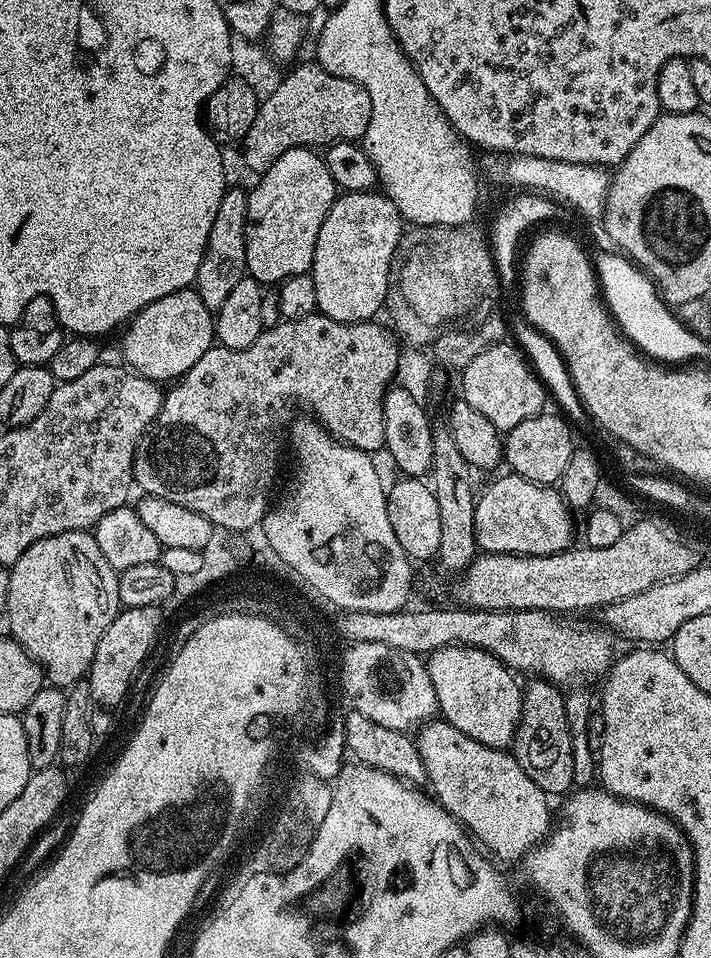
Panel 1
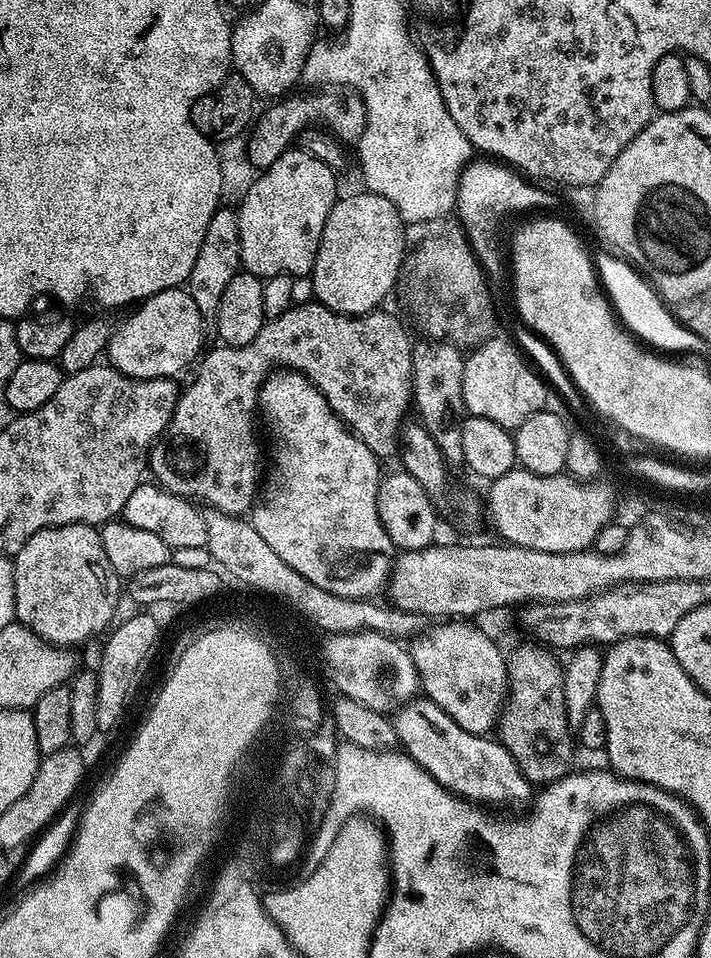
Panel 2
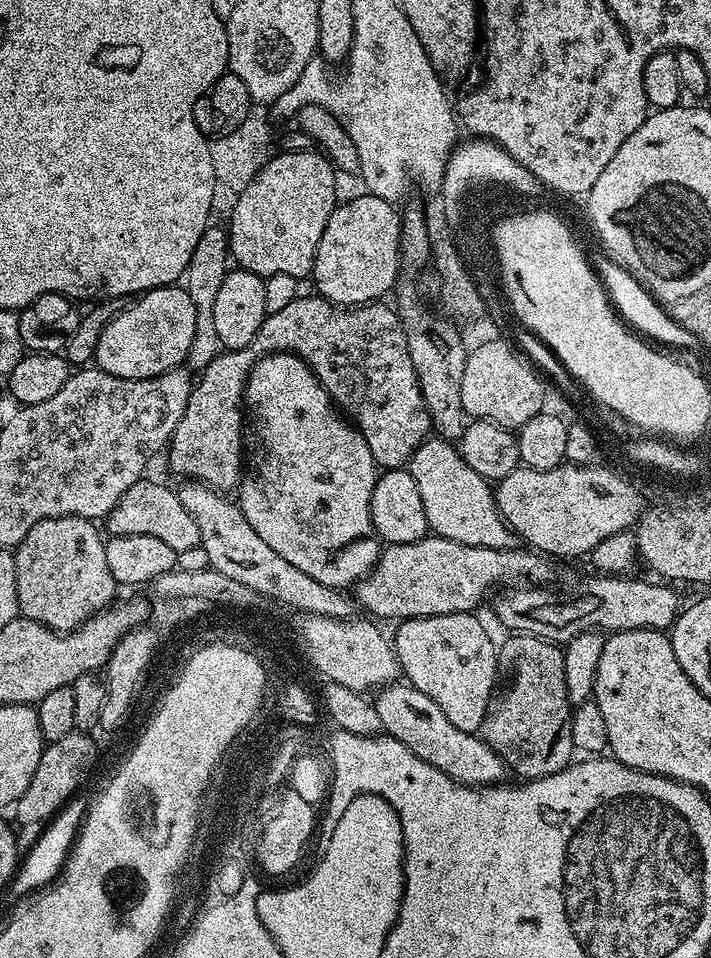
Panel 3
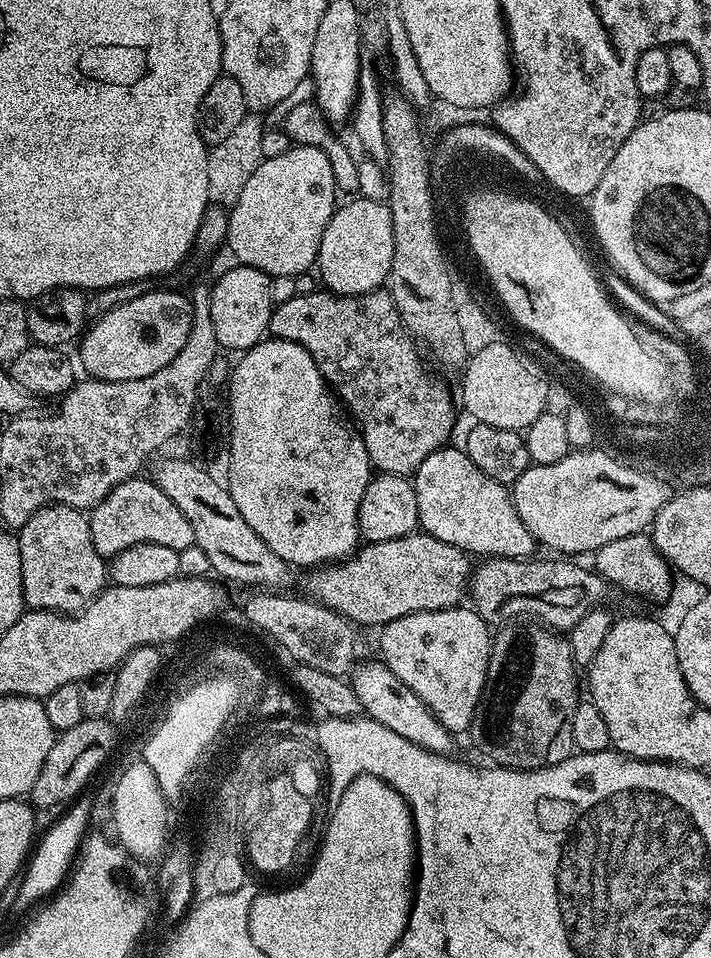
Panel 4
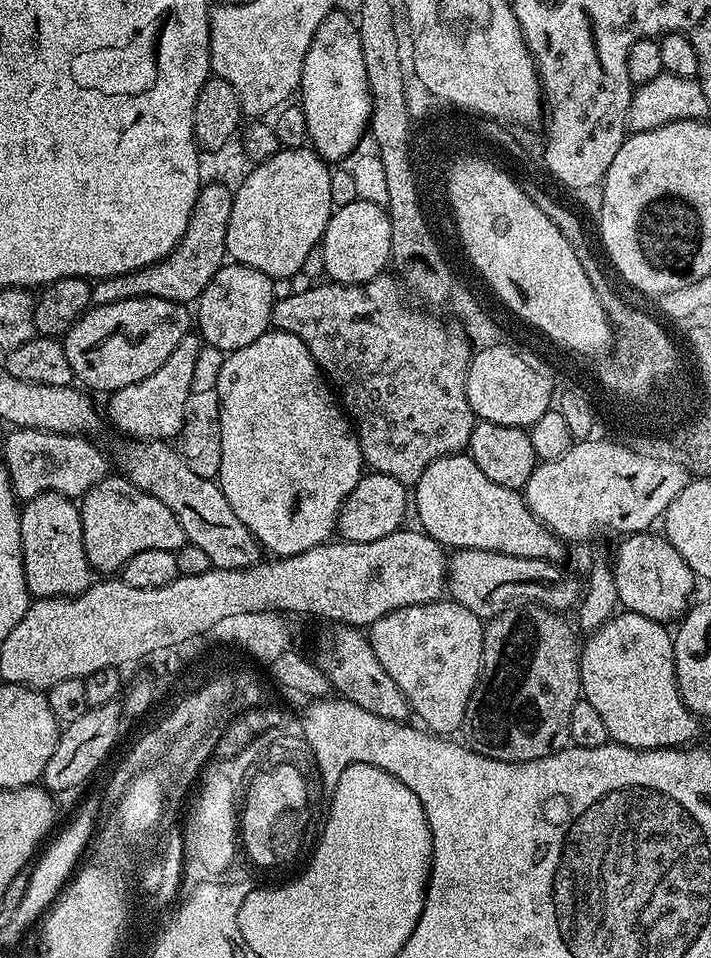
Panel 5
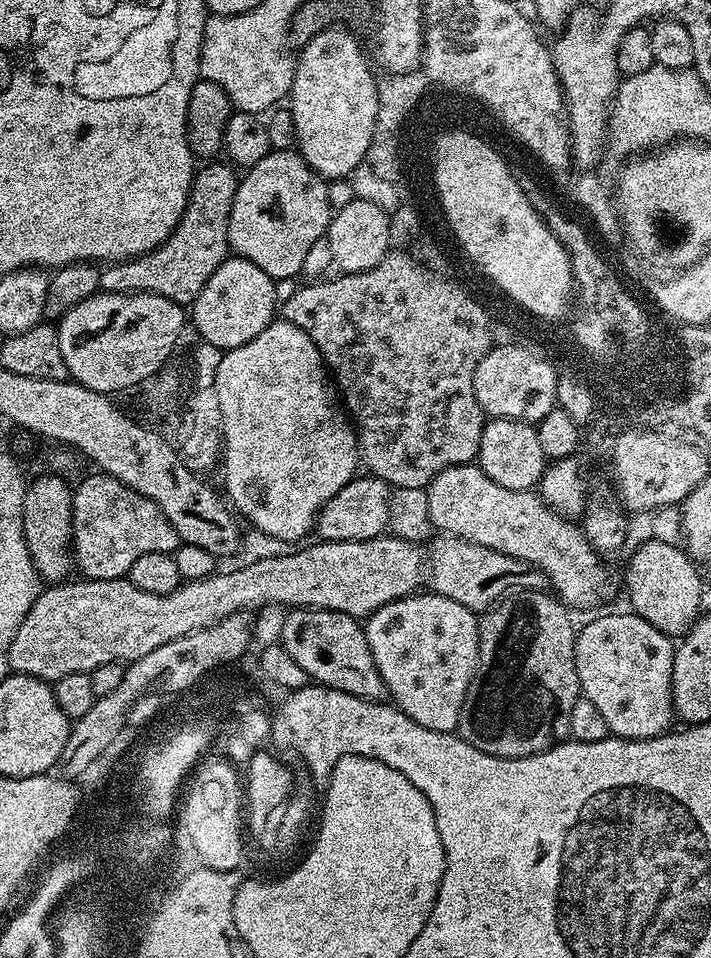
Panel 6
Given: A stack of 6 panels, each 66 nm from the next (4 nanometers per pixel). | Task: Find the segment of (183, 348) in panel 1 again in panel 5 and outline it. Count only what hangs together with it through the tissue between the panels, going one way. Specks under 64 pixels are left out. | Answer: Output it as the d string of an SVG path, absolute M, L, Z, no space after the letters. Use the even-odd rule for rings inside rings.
M135 296L132 300L89 307L62 337L62 343L73 377L93 393L111 394L122 386L134 386L134 382L150 378L189 331L190 312L185 305L153 296Z

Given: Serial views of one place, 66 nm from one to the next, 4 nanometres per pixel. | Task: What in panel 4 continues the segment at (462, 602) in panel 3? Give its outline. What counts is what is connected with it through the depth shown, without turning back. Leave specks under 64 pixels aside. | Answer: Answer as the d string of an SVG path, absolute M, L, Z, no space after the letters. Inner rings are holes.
M417 530L411 536L394 538L377 544L365 543L357 547L351 556L339 562L311 569L307 573L307 595L316 603L339 612L357 626L365 626L364 624L383 626L394 622L394 618L402 618L406 614L457 607L463 601L460 600L463 596L465 599L473 571L474 564L469 553L446 542L438 542L438 538Z

